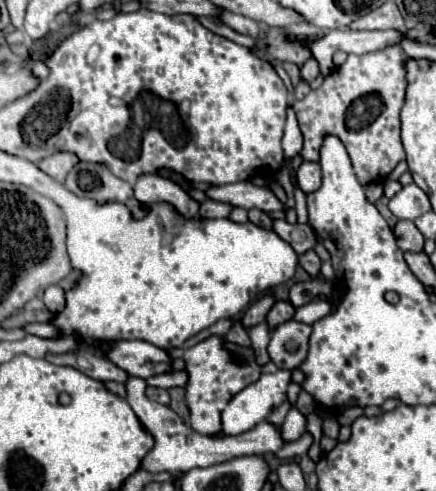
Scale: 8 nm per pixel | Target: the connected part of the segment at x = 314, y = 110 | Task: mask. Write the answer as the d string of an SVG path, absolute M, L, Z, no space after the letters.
M399 45L367 55L349 55L337 71L331 71L331 75L325 77L319 89L311 91L301 101L295 101L291 107L305 139L301 157L305 161L317 161L321 139L331 133L343 141L355 169L355 177L363 187L385 181L385 175L405 159L399 137L399 109L405 99L405 59L407 57Z

